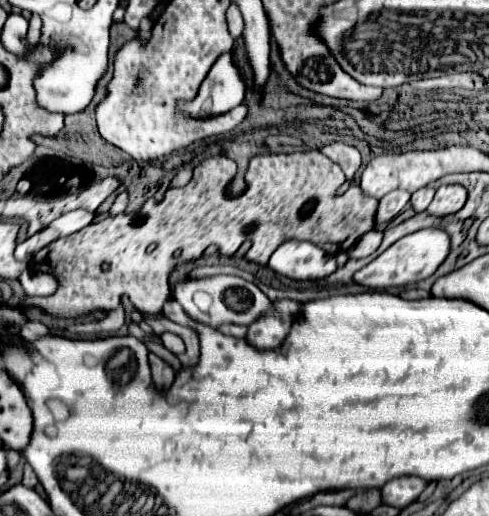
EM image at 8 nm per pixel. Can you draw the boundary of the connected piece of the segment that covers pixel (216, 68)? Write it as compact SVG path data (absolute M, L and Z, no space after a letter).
M227 51L213 63L197 97L191 101L181 101L181 113L189 117L215 117L219 113L227 113L233 107L237 107L243 101L243 97L245 97L245 79L241 77L237 65L233 63L233 53Z

